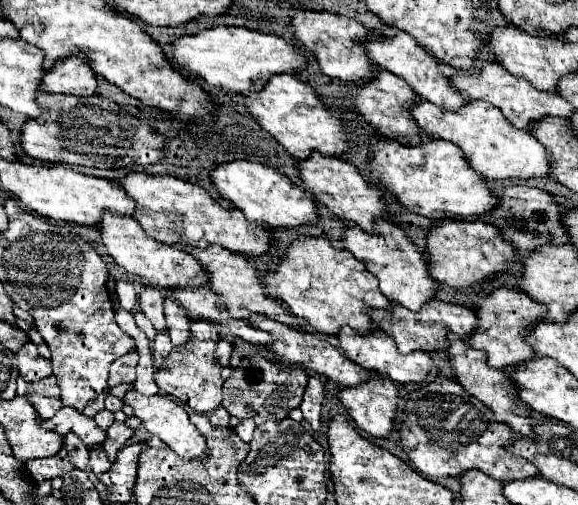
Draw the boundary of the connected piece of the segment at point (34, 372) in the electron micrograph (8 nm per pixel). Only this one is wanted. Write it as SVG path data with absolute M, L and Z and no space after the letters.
M26 342L20 348L20 352L16 352L16 364L18 364L20 376L26 378L28 382L34 382L52 374L52 364L38 354L32 342Z

